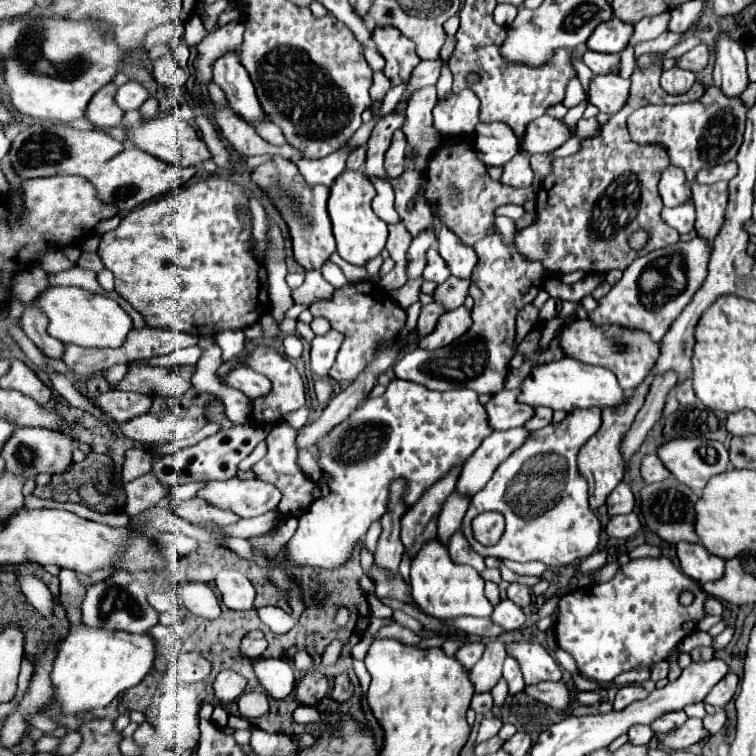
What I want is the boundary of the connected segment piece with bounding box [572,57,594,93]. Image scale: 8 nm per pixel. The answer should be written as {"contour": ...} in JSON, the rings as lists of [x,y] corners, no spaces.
{"contour":[[[574,57],[572,61],[574,61],[574,69],[578,71],[578,79],[580,79],[580,83],[582,83],[584,91],[588,93],[588,85],[590,85],[590,77],[592,77],[594,73],[592,73],[592,71],[590,71],[590,69],[588,69],[588,67],[586,67],[586,65],[584,65],[584,63],[580,61],[580,59],[576,59],[576,57]]]}

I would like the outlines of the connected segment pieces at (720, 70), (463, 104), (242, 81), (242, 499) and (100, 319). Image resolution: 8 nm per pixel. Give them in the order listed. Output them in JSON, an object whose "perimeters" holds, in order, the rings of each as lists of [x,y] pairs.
{"perimeters":[[[[720,35],[712,85],[722,89],[726,97],[738,97],[744,93],[748,83],[750,81],[746,75],[744,49],[738,47],[738,43],[734,43],[732,39],[726,39],[726,35]]],[[[476,73],[467,76],[467,87],[460,93],[450,91],[444,99],[438,99],[434,105],[434,127],[438,127],[440,133],[452,133],[452,135],[472,135],[478,119],[478,97],[474,95],[471,85],[480,79]]],[[[238,53],[220,57],[212,69],[214,69],[212,81],[224,91],[228,105],[250,127],[256,127],[254,121],[266,121],[264,109],[256,97],[256,89],[242,63],[238,63]]],[[[230,479],[206,483],[198,493],[202,499],[210,501],[216,507],[230,509],[240,517],[258,517],[268,511],[274,511],[280,501],[280,489],[272,483],[260,479]]],[[[48,287],[36,297],[34,305],[48,317],[48,333],[66,345],[120,347],[132,329],[132,319],[114,299],[90,291],[86,297],[86,289],[82,287]]]]}

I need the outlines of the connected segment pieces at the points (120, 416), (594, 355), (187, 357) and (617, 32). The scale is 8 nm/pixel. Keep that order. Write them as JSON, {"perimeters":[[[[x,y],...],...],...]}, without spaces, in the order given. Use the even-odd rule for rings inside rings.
{"perimeters":[[[[112,389],[100,395],[98,399],[91,400],[93,403],[98,403],[104,414],[118,424],[148,412],[152,406],[150,396],[132,391],[118,391],[118,389]]],[[[582,319],[560,331],[560,343],[566,357],[582,359],[582,363],[600,365],[614,371],[626,395],[632,395],[634,389],[654,371],[656,359],[660,355],[660,345],[652,341],[650,335],[642,329],[632,329],[624,325],[594,325]]],[[[198,345],[194,347],[188,347],[188,349],[180,349],[168,357],[154,357],[154,359],[148,359],[144,363],[148,365],[164,365],[164,367],[174,367],[174,365],[196,365],[198,359],[202,355],[202,349]]],[[[612,19],[610,23],[602,23],[602,27],[596,27],[592,31],[586,41],[586,47],[598,53],[620,53],[628,45],[630,35],[632,27],[626,27],[626,23]]]]}

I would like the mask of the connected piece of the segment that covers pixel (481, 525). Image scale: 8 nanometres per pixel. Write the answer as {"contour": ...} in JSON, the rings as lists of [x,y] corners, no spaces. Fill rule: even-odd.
{"contour":[[[496,511],[480,513],[478,519],[472,521],[472,531],[482,545],[496,545],[504,531],[504,517]]]}

